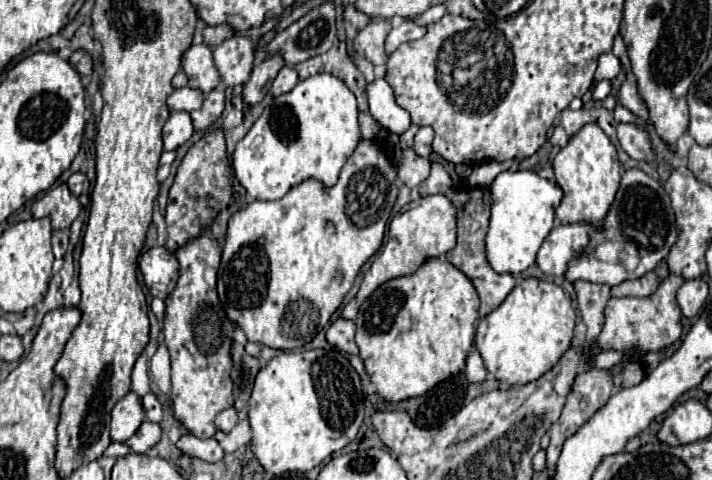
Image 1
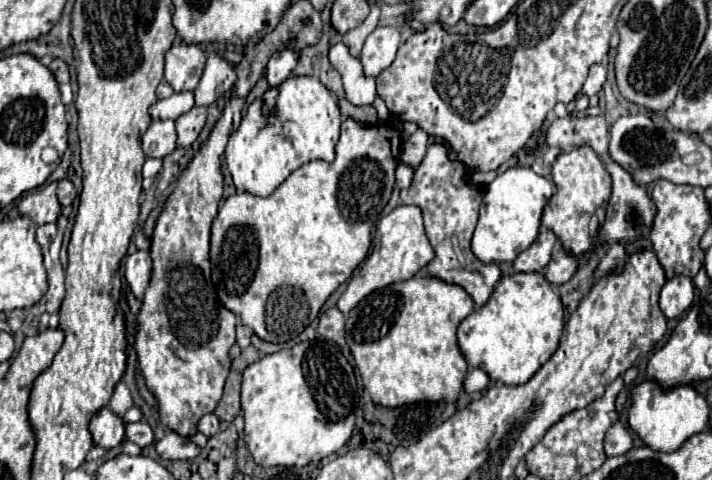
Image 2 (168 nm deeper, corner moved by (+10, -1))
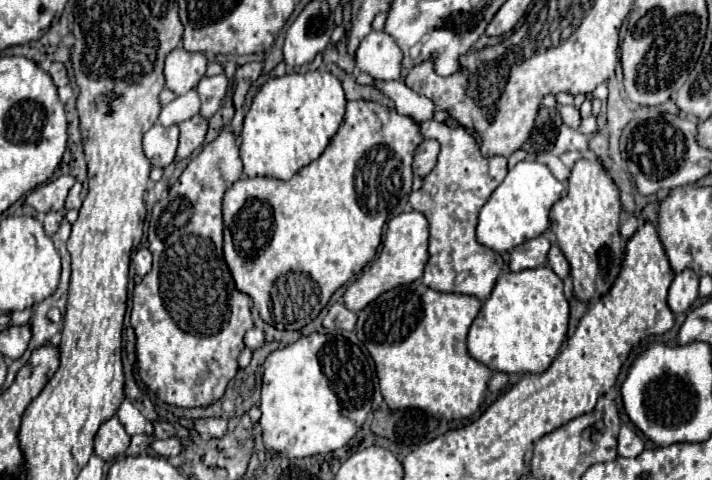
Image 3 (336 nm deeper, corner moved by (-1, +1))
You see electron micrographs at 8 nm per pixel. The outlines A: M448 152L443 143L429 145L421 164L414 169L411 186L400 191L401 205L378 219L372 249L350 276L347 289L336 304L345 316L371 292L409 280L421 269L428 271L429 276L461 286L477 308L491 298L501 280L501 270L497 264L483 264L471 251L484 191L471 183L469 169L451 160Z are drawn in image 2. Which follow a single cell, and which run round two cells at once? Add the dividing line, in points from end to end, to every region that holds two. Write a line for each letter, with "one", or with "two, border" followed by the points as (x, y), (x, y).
A: two, border (401, 204), (416, 205), (422, 212), (424, 230), (434, 251), (434, 256), (425, 269)

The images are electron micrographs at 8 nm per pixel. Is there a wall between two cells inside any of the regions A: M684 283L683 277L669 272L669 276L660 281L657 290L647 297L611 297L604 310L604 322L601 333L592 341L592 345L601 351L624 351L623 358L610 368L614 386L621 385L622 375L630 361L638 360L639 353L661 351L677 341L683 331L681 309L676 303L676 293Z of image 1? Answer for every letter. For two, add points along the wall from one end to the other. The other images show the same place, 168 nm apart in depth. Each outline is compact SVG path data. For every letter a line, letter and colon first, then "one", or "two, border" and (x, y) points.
A: one

